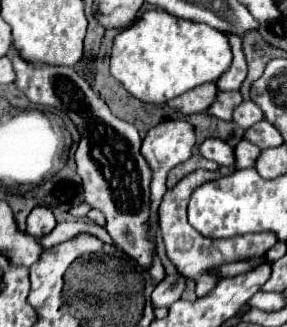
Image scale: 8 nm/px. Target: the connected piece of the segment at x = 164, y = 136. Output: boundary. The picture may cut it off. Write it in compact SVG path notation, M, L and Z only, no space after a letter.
M169 120L169 122L161 122L159 126L155 126L153 130L147 132L143 146L141 146L141 154L145 156L145 160L149 162L151 170L153 170L153 182L151 182L151 194L153 194L153 220L151 220L151 238L155 238L157 232L157 206L165 194L165 180L171 168L175 168L177 164L185 162L191 156L191 148L195 144L195 130L189 122L183 120Z

